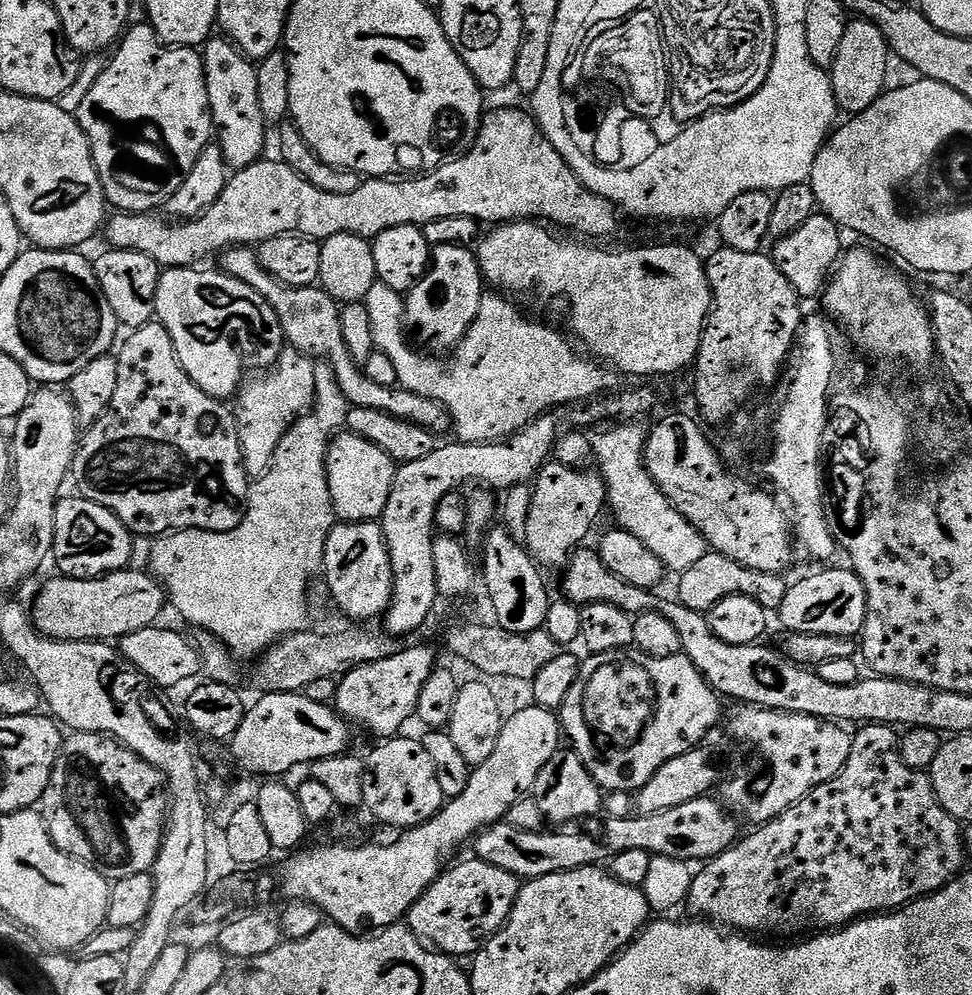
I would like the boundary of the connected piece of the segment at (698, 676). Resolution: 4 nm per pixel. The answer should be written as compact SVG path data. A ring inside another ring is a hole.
M625 650L623 652L597 652L589 655L580 665L578 670L578 678L574 682L574 686L570 686L570 694L566 694L566 702L558 710L560 718L560 727L563 735L570 743L571 751L586 766L586 770L590 774L590 778L594 778L594 782L605 793L610 792L639 792L642 786L646 786L646 782L650 782L650 778L659 768L666 766L666 762L670 762L670 758L678 758L678 754L686 754L692 748L701 747L705 743L704 740L712 732L712 727L720 720L720 703L721 697L710 685L704 681L704 675L700 673L694 666L694 662L690 662L687 656L681 654L674 658L650 658L645 652L635 650Z

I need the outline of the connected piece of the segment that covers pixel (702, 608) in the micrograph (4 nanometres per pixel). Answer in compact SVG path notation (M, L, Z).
M709 550L699 562L690 566L690 570L679 573L680 585L677 586L675 595L682 606L690 606L690 610L705 614L727 596L754 598L754 602L761 604L765 610L778 610L790 587L789 581L784 581L784 578L777 572L750 570L734 562L734 558L726 558L721 552Z

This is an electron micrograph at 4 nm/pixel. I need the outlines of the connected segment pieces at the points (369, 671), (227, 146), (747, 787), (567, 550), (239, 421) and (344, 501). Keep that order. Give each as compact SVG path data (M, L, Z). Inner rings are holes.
M416 644L413 648L401 647L398 654L382 658L382 662L358 666L339 677L334 707L349 725L357 729L365 728L366 731L380 736L376 738L399 737L400 727L408 719L411 721L415 717L422 686L426 686L437 667L434 649L427 648L424 644Z
M209 39L202 48L206 94L210 102L212 123L222 150L222 158L228 163L229 169L239 170L256 163L265 155L266 121L262 114L262 106L258 106L257 65L249 60L231 40L216 39Z
M733 708L736 709L728 720L729 734L756 748L756 753L737 776L729 775L723 781L722 803L733 817L744 819L751 826L769 824L790 810L818 786L833 780L846 766L846 758L850 758L853 733L843 723L770 708Z
M549 462L536 473L532 488L532 501L522 537L529 556L541 569L563 569L572 559L584 539L592 532L596 519L605 515L608 487L599 471L587 472L587 467L571 468L565 464Z
M285 350L271 368L252 378L257 380L249 379L241 387L234 400L234 411L244 469L249 477L259 478L268 471L278 442L282 442L288 429L311 409L316 399L315 373L316 364L309 357L295 350Z
M341 431L328 446L326 457L326 474L330 486L330 498L336 511L337 521L346 524L366 524L379 521L386 510L386 502L390 502L390 490L396 477L396 461L374 442L366 442L366 438L358 438L352 432Z

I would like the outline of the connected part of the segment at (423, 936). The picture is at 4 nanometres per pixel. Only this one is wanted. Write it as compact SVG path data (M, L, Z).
M469 858L465 864L451 868L441 872L422 898L414 902L406 923L421 941L456 957L479 952L485 942L507 924L522 884L514 874L498 866L490 866L484 860Z

